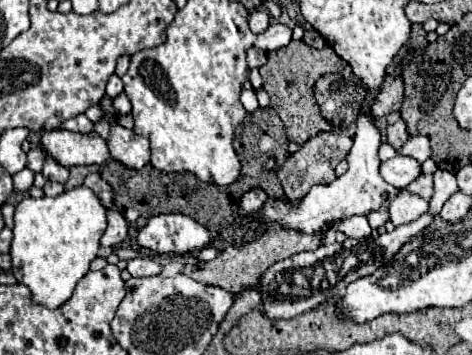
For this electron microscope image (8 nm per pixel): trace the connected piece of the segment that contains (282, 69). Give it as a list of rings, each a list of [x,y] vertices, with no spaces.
[[[290,41],[286,47],[280,47],[268,53],[268,63],[260,69],[260,75],[264,81],[262,87],[270,95],[270,107],[284,121],[286,137],[290,141],[294,141],[296,145],[304,145],[310,137],[334,129],[330,121],[326,121],[320,113],[320,107],[314,99],[314,83],[322,75],[338,73],[344,67],[346,67],[346,61],[340,55],[336,55],[336,51],[328,45],[324,49],[314,49],[314,47],[308,47],[304,41]]]

